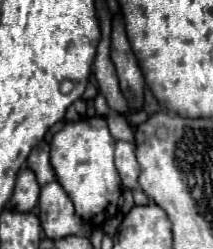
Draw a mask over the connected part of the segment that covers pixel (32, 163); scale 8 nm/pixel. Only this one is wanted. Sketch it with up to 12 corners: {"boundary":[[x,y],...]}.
{"boundary":[[45,141],[31,151],[27,163],[39,185],[55,181],[49,145]]}

